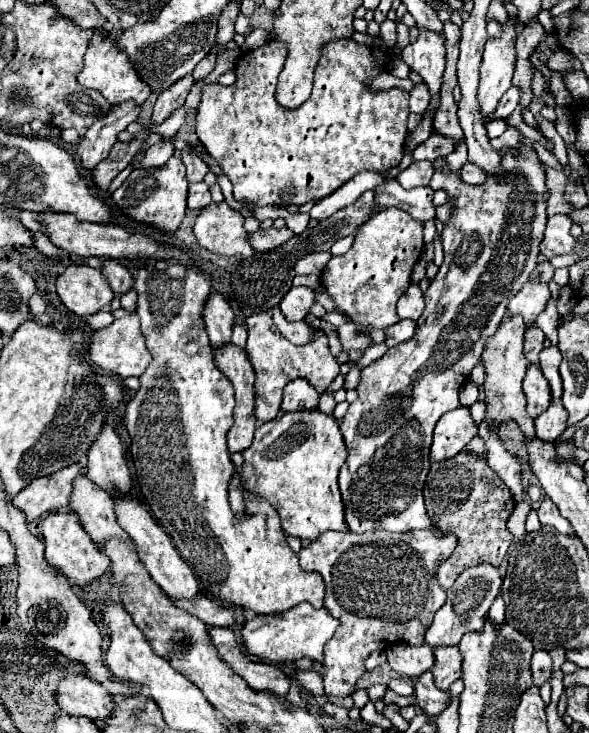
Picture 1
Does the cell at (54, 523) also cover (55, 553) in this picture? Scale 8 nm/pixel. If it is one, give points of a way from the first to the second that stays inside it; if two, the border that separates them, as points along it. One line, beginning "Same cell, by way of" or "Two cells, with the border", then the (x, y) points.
Same cell, by way of (59, 538)

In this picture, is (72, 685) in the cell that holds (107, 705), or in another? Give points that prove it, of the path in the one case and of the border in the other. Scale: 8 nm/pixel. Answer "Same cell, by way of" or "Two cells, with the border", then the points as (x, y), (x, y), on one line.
Same cell, by way of (91, 691)

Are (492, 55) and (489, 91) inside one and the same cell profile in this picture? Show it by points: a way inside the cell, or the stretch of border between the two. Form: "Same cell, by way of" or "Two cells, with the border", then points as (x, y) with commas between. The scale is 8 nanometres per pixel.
Same cell, by way of (494, 74)

